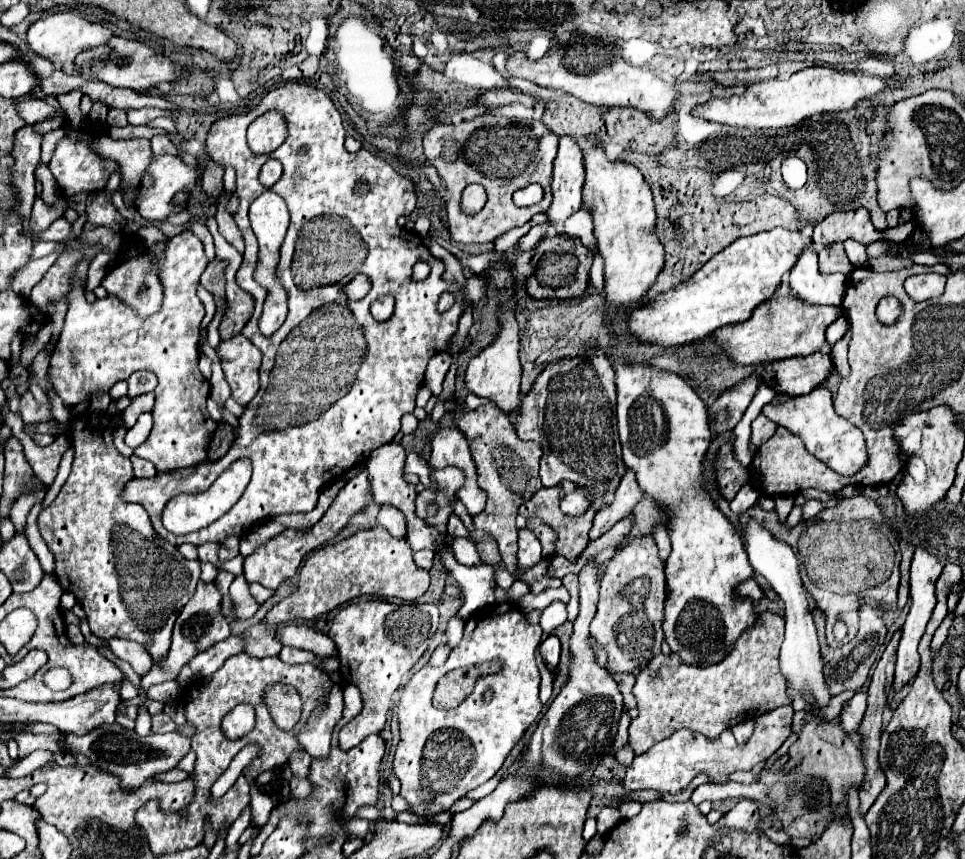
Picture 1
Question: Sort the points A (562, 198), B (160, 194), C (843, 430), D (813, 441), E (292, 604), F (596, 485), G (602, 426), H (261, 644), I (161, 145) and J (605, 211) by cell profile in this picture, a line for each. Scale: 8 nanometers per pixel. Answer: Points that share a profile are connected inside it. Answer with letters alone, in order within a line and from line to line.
A
B
C D
E H
F G
I
J

